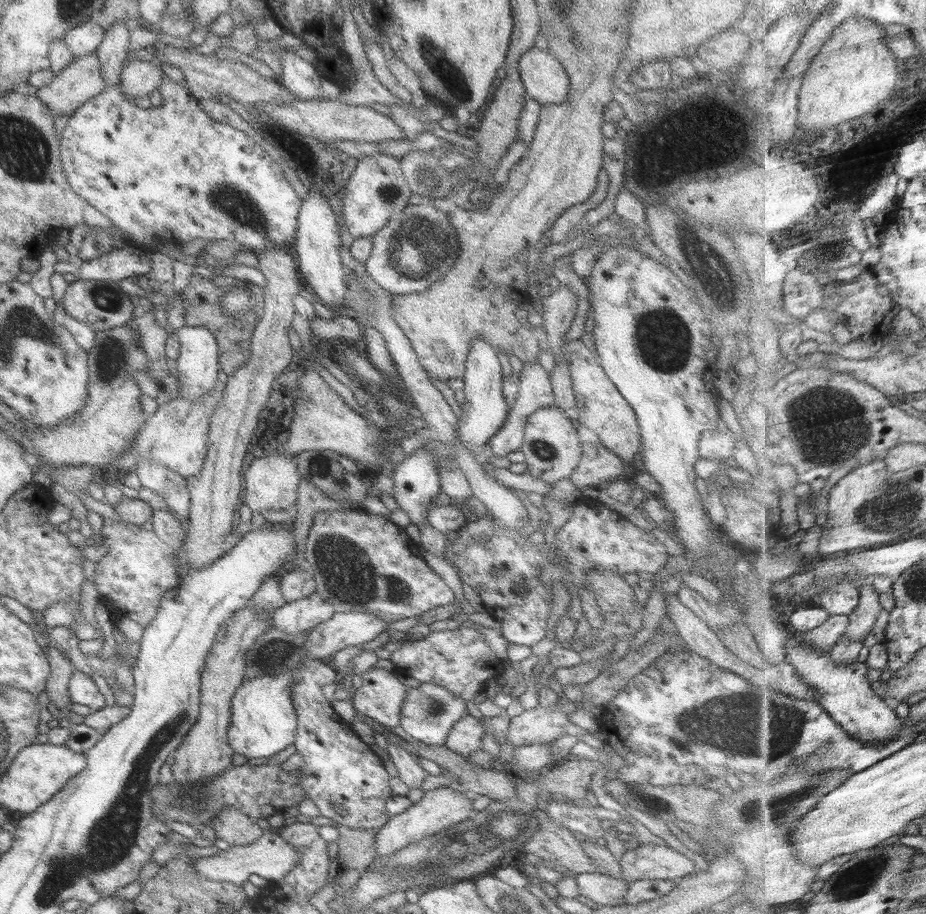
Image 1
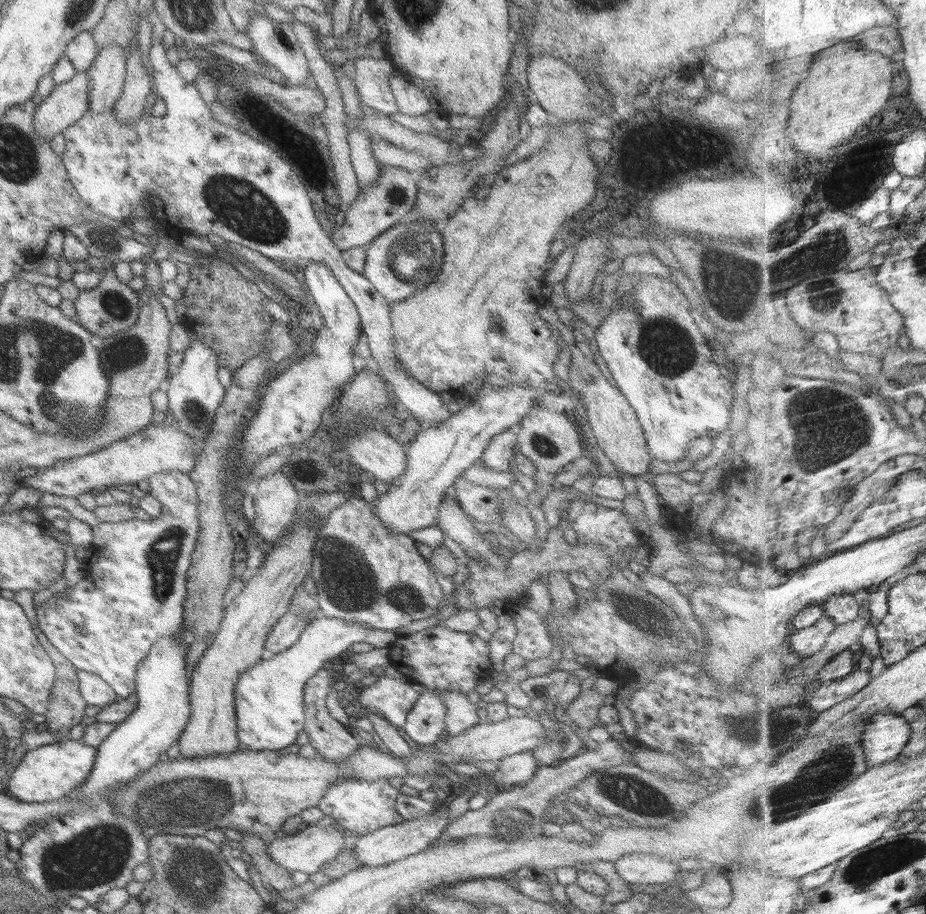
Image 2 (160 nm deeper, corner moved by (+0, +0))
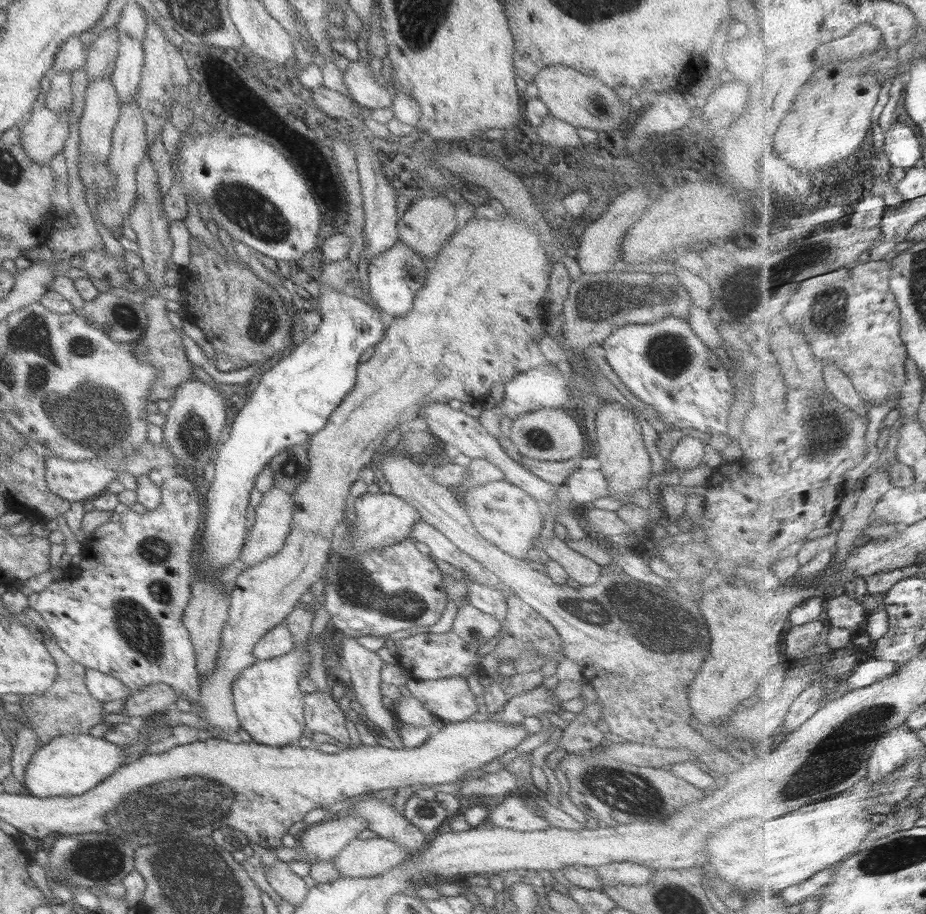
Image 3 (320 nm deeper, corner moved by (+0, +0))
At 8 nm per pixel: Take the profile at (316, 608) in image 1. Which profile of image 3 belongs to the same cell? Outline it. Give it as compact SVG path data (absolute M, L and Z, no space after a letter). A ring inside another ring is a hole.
M279 624L271 628L253 646L253 659L257 663L271 658L278 658L289 653L293 646L293 639L291 639L291 634L287 631L287 627Z

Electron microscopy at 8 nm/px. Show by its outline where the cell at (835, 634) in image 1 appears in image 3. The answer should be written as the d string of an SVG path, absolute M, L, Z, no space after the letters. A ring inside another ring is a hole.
M825 619L811 622L803 626L792 626L785 635L784 656L788 659L795 658L799 654L805 654L813 648L813 644L819 640L819 634L831 628Z

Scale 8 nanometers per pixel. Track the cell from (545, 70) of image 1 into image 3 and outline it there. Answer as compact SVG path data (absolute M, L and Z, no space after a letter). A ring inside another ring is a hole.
M567 66L542 68L532 79L537 88L537 100L547 108L548 115L573 128L583 128L599 133L615 128L629 116L629 106L621 102L611 87L603 86L596 78L581 74Z

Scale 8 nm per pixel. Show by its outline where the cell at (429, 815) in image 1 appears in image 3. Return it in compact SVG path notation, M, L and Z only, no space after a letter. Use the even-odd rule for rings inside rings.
M386 838L357 839L346 844L330 861L342 878L367 878L385 874L401 863L406 852Z

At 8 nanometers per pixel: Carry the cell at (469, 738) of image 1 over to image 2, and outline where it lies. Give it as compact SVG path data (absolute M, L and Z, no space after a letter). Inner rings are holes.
M437 689L429 691L435 692L445 707L445 736L455 738L457 734L463 734L465 730L470 730L475 724L478 724L477 706L467 700L466 694L455 691L438 691Z

